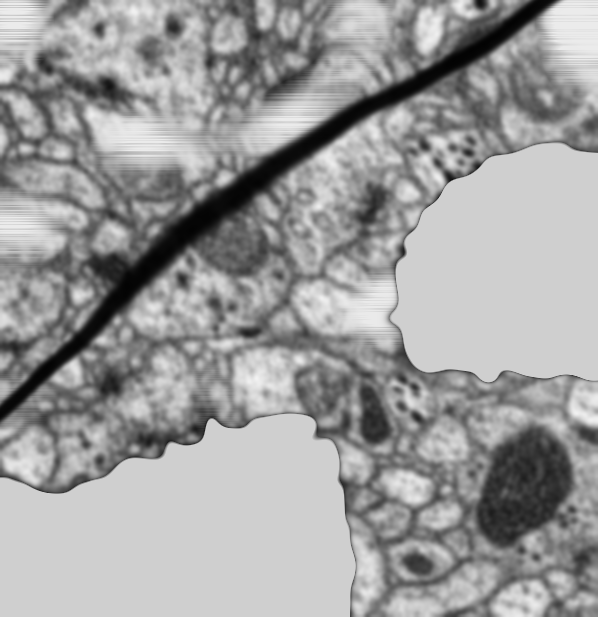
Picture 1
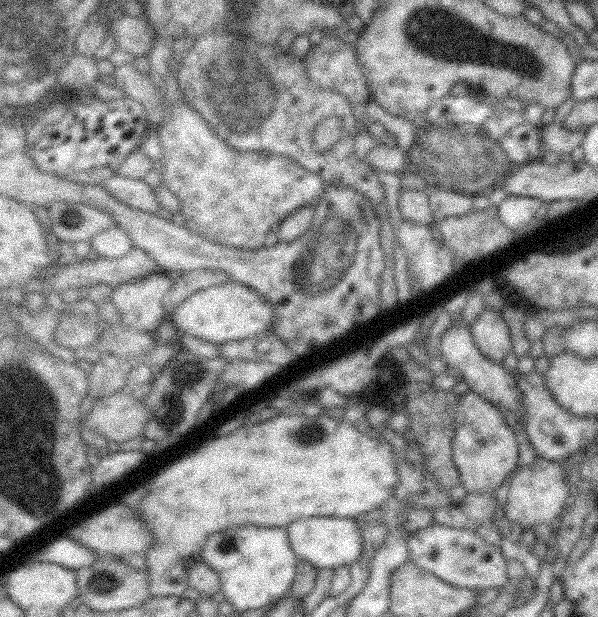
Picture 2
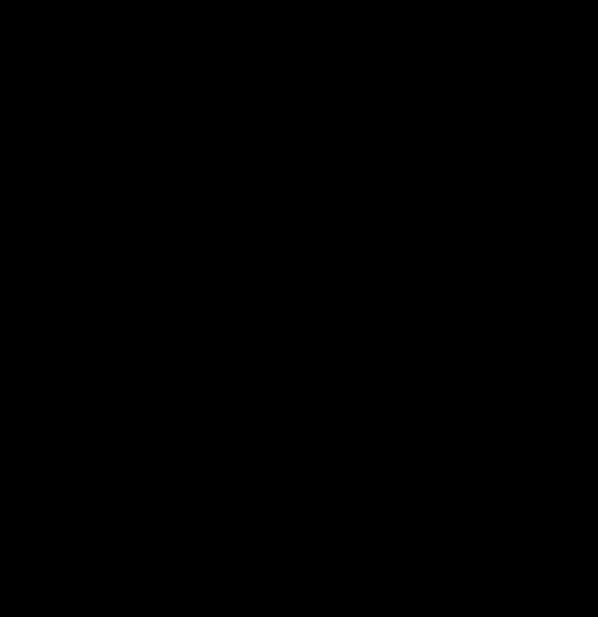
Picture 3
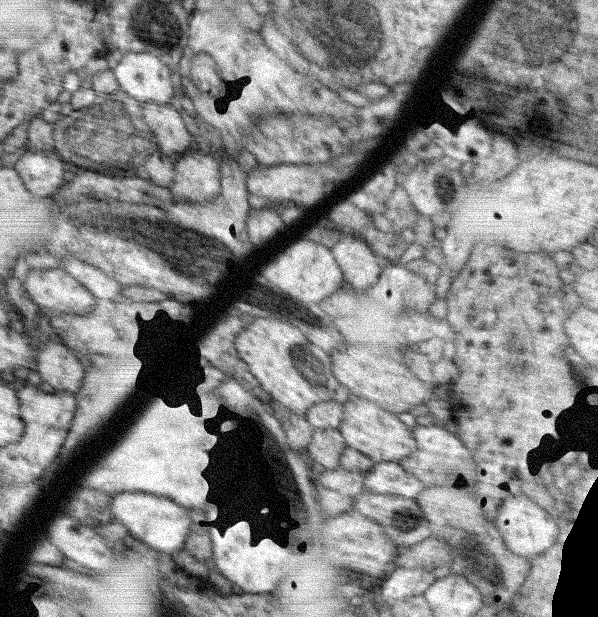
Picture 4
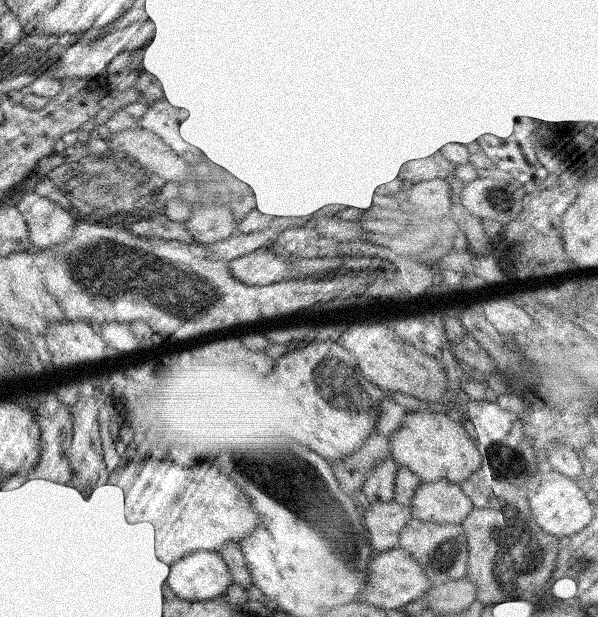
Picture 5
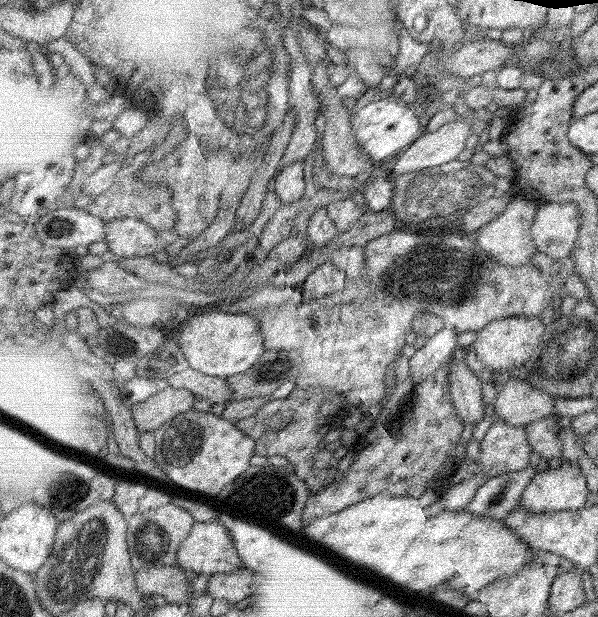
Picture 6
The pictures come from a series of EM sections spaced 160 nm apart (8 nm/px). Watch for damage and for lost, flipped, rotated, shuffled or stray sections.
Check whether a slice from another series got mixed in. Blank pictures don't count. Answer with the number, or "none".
none

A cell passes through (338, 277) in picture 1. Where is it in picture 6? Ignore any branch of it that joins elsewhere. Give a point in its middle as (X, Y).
(137, 313)

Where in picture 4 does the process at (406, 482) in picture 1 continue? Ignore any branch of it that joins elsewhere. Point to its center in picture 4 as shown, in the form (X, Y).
(442, 461)

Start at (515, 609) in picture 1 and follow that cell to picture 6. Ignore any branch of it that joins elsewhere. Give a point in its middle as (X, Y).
(25, 541)

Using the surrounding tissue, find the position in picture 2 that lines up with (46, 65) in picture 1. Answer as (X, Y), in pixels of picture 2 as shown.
(553, 77)

